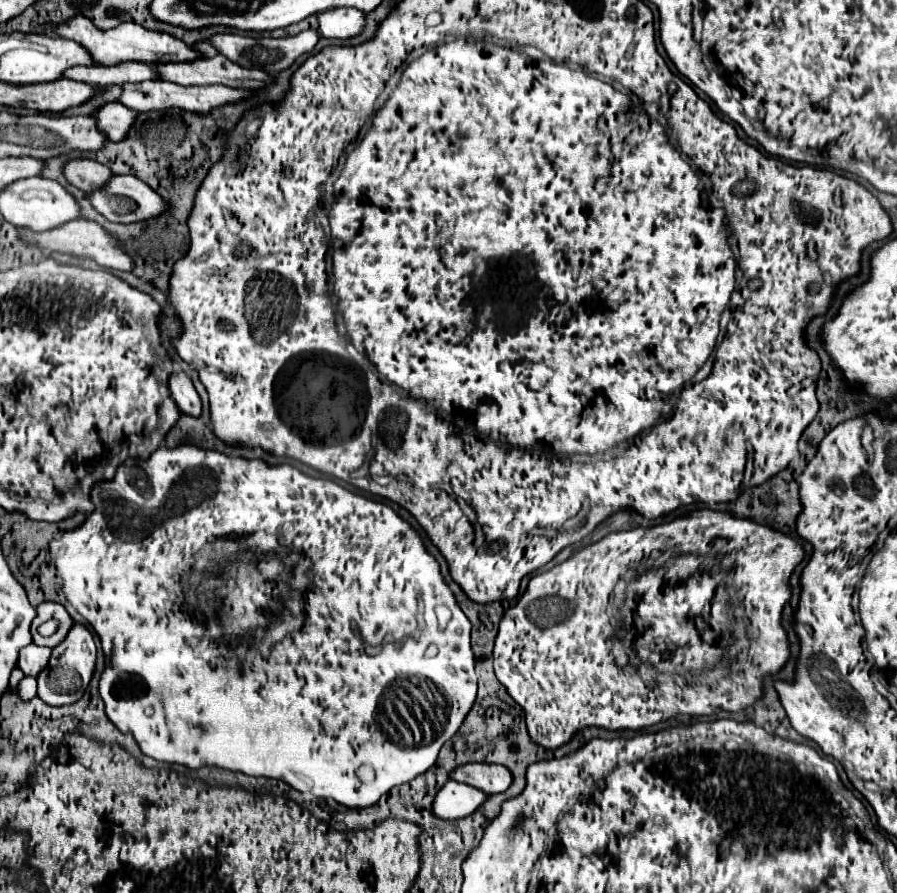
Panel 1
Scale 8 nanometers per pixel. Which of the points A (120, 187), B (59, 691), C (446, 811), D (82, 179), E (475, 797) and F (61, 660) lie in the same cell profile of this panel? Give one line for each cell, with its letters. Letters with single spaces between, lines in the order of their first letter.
A
B F
C E
D

